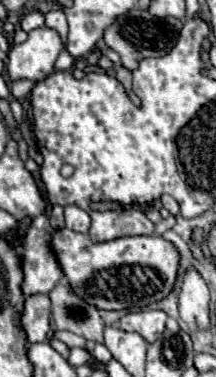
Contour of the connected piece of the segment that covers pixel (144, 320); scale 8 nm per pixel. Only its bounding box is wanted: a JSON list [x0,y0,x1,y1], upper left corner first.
[120,307,168,343]

